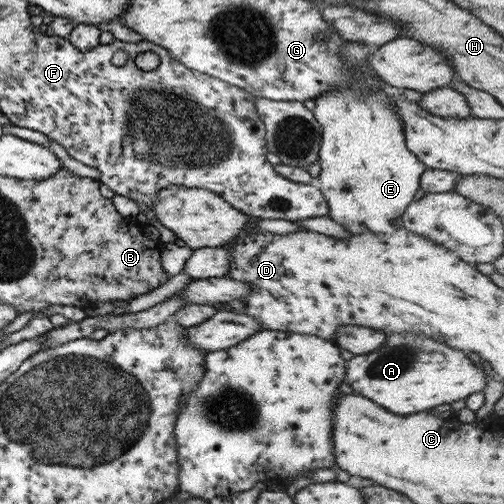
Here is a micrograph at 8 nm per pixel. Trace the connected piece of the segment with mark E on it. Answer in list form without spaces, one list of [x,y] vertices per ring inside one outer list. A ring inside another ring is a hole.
[[[331,90],[331,92],[325,92],[323,96],[315,97],[313,104],[312,115],[322,128],[321,142],[317,153],[320,171],[314,183],[325,199],[328,209],[326,216],[336,224],[362,224],[364,226],[365,222],[375,220],[375,218],[393,220],[393,218],[397,218],[401,214],[403,215],[405,208],[411,203],[413,195],[417,192],[417,188],[419,188],[419,177],[426,169],[426,166],[407,150],[403,134],[403,124],[401,124],[399,116],[395,114],[395,110],[393,110],[393,106],[389,102],[389,96],[383,90],[365,90],[365,94],[361,94],[359,90]]]

